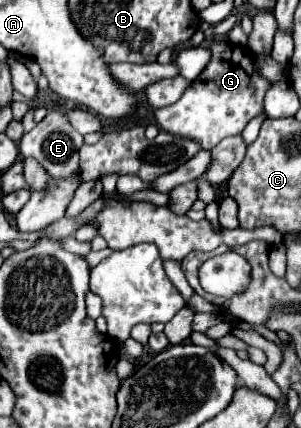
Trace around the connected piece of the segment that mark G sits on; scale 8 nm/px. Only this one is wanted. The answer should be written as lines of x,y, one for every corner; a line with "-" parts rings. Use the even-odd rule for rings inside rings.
227,37
213,39
207,49
211,51
211,59
203,73
185,89
177,103
153,113
165,133
195,139
203,149
213,149
221,139
241,135
253,117
265,113
263,99
273,83
261,75
251,49
233,45

